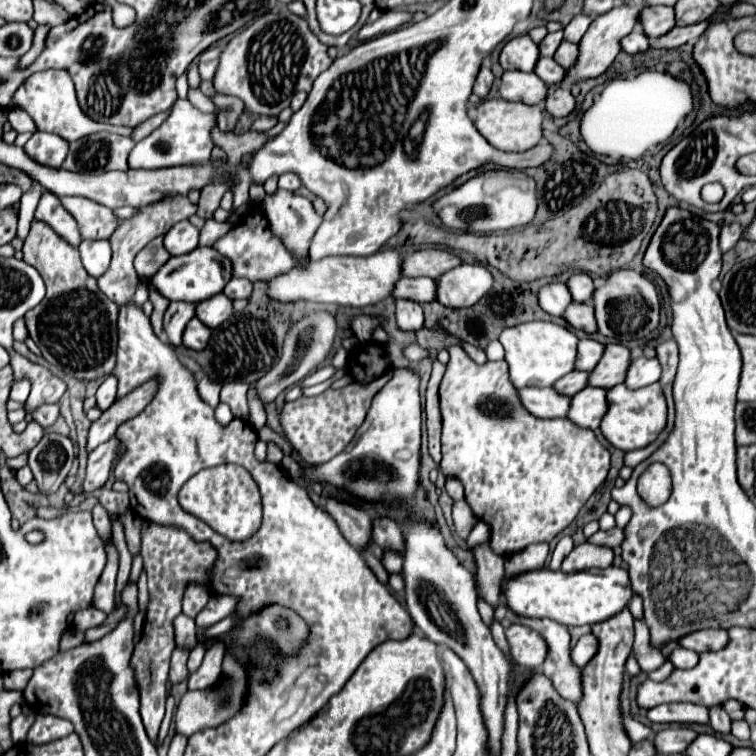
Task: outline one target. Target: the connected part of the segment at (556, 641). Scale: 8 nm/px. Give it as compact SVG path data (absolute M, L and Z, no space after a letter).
M513 616L515 624L525 624L527 628L539 632L543 640L547 642L547 658L541 666L541 672L553 682L557 692L567 698L577 702L581 696L579 688L579 668L575 668L569 660L569 630L567 626L551 620L531 620L523 616Z

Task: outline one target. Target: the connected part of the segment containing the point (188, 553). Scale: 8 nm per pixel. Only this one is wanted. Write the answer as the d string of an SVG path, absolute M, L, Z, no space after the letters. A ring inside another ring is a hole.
M143 520L141 526L141 556L149 578L149 608L145 616L145 626L141 640L135 644L131 666L135 680L139 682L139 700L141 700L141 718L151 742L155 742L167 700L167 680L169 680L169 658L175 648L173 636L173 618L181 614L181 600L185 588L195 584L205 590L211 590L211 572L219 554L209 542L197 542L183 528L173 524L155 524Z

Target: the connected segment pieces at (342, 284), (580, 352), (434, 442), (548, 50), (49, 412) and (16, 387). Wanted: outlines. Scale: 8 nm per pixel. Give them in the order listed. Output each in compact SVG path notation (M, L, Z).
M395 248L379 250L371 256L331 256L319 262L309 262L305 268L293 268L269 280L269 296L279 302L313 300L325 304L339 304L351 308L365 308L391 298L397 280L401 278L403 254Z
M583 338L579 340L579 348L577 348L577 362L575 362L575 370L587 370L591 372L591 368L597 366L597 362L601 360L605 352L605 344L591 340L591 338Z
M433 360L433 377L430 377L425 394L425 413L426 428L428 436L428 449L431 458L439 464L442 459L441 452L441 434L442 434L442 417L439 404L439 386L443 378L445 366Z
M563 30L553 32L553 34L547 34L547 36L541 40L541 44L539 44L541 56L553 56L561 42L563 42Z
M45 404L41 408L37 408L33 412L33 418L43 426L43 428L51 428L55 424L55 420L59 418L59 406L57 404Z
M21 380L21 382L13 384L13 388L11 388L9 398L21 403L25 403L29 396L30 389L31 383L27 382L27 380Z

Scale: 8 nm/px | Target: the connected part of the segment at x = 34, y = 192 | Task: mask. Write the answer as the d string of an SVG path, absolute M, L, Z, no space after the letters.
M35 180L31 182L31 188L23 192L21 196L21 212L19 212L19 228L17 228L17 238L25 241L29 234L31 218L33 218L33 208L37 206L37 200L41 196L43 188Z

